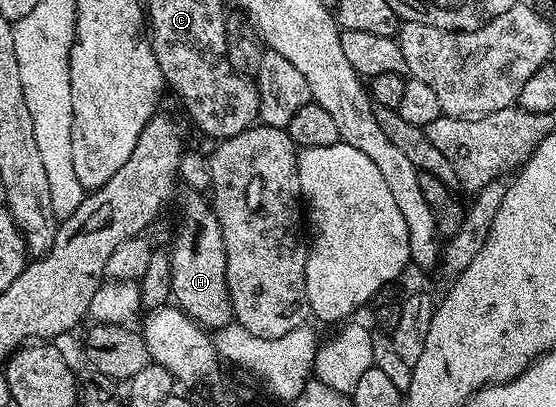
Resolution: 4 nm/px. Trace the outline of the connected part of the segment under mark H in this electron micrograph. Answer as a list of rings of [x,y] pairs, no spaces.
[[[188,189],[179,195],[179,228],[169,246],[171,293],[180,311],[204,329],[218,329],[232,322],[231,298],[225,273],[225,241],[215,208],[201,192]]]

